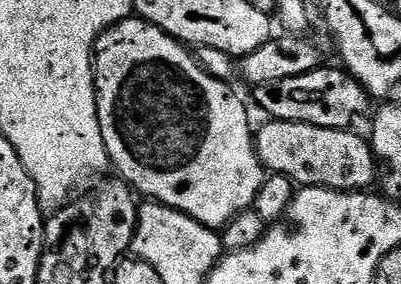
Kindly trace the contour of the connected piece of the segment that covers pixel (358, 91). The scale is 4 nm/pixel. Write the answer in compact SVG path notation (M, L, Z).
M321 66L308 74L279 79L253 88L257 105L272 119L318 125L320 128L349 130L367 113L371 96L353 75L342 67Z

